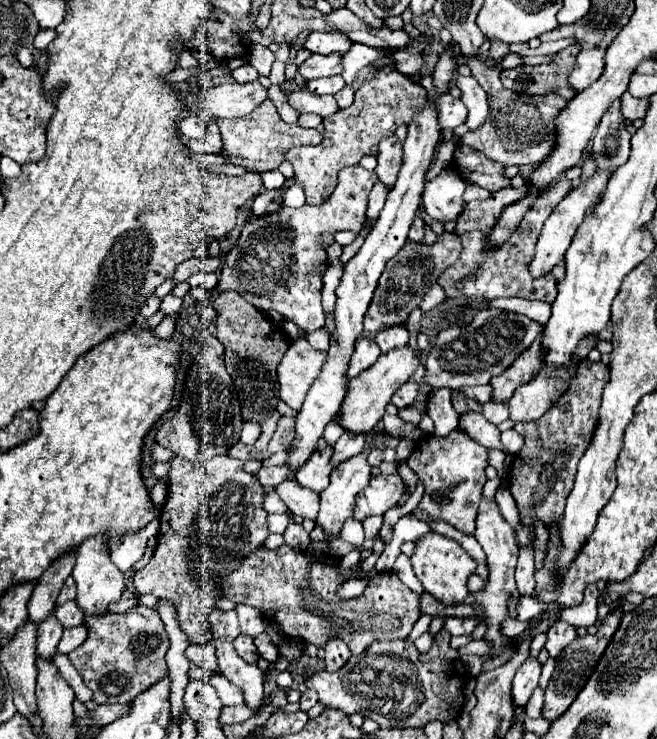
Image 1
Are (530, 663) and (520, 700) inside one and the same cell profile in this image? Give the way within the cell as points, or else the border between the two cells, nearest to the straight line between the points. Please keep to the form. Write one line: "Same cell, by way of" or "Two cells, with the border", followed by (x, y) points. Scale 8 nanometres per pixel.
Same cell, by way of (519, 690)

